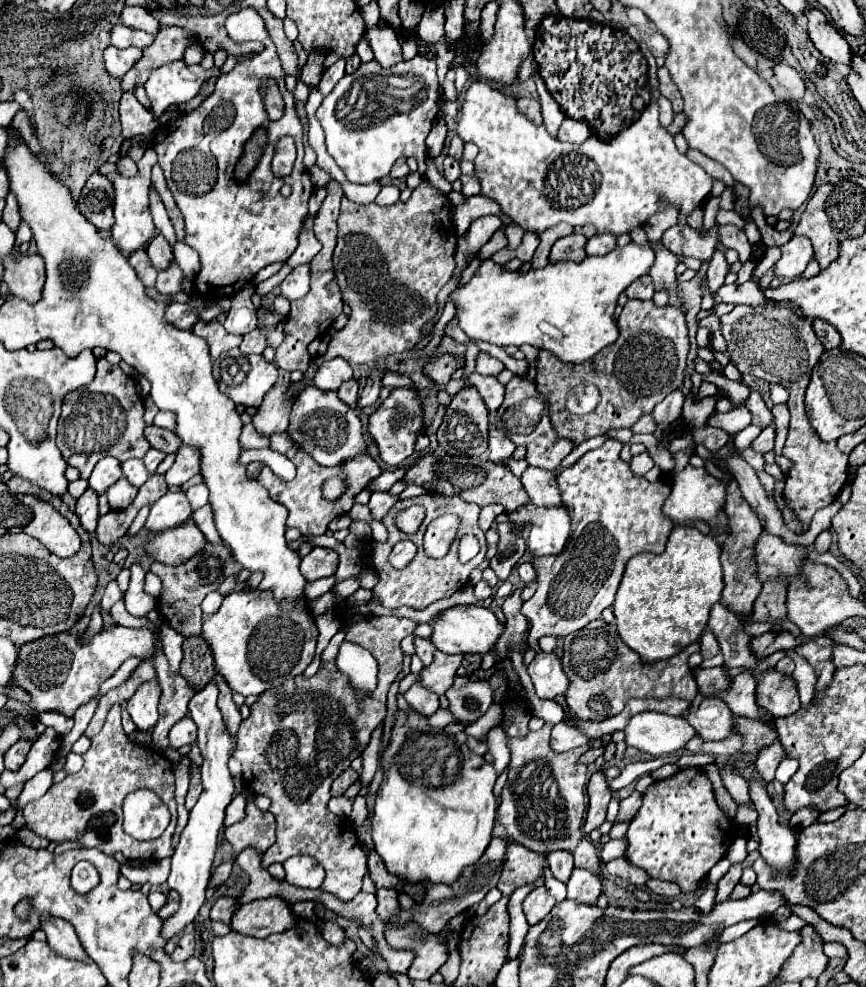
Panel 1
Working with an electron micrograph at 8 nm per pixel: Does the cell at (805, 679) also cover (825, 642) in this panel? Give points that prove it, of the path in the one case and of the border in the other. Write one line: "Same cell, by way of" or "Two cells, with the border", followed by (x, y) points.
Two cells, with the border (795, 649), (795, 653), (801, 655), (817, 674), (817, 684), (815, 685), (815, 694), (817, 696)

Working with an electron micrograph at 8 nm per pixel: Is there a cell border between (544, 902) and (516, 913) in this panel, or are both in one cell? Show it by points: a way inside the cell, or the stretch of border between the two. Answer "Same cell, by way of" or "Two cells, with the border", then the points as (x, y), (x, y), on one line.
Two cells, with the border (530, 926), (523, 911), (523, 901), (531, 891), (545, 886)

